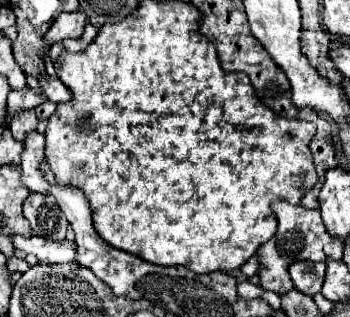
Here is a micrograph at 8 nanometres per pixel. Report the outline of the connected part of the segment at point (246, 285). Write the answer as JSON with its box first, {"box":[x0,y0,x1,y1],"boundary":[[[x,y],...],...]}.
{"box":[238,280,262,298],"boundary":[[[246,280],[246,282],[240,282],[238,284],[238,294],[240,296],[244,296],[244,298],[256,298],[256,296],[262,296],[262,288],[260,286],[256,286],[256,284],[252,284],[250,280]]]}

